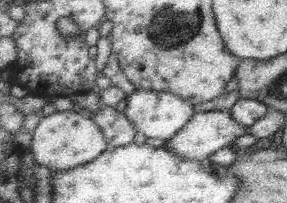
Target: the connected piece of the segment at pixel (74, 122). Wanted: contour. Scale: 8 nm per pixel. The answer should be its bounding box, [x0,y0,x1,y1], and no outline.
[31,109,111,171]

